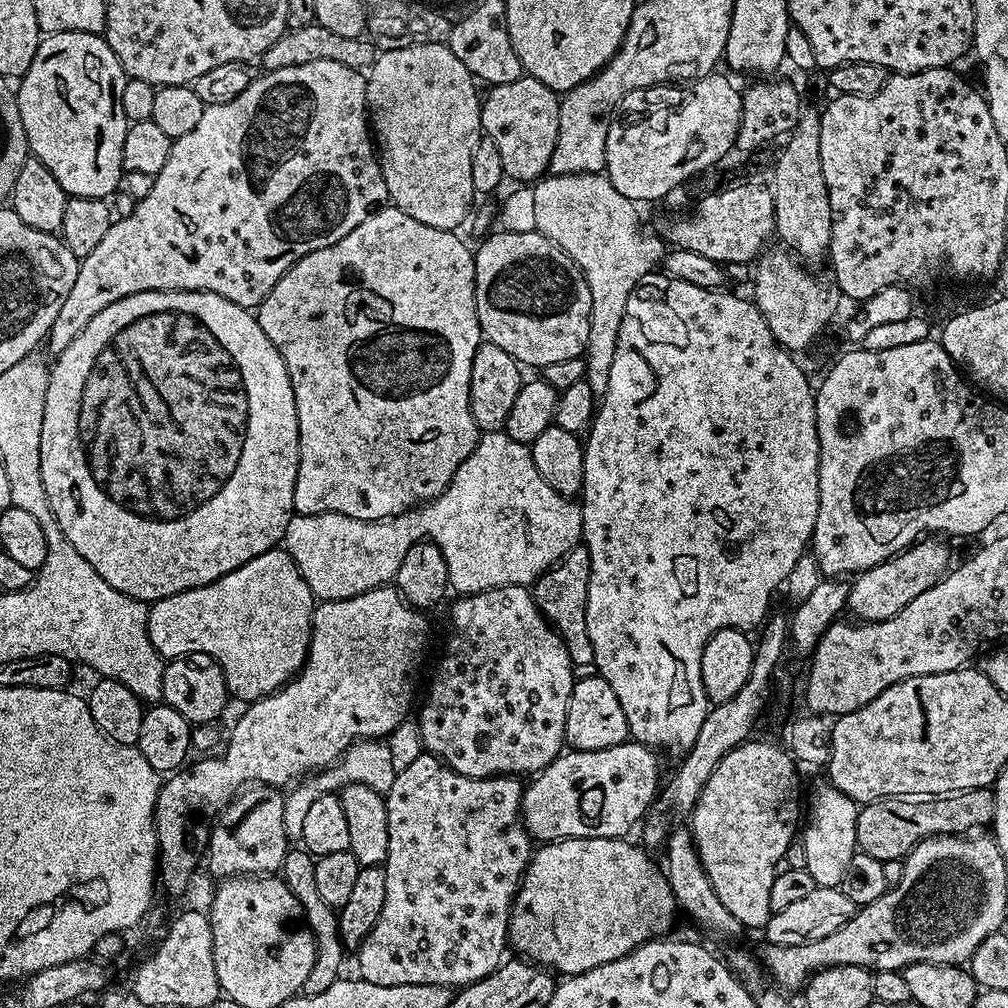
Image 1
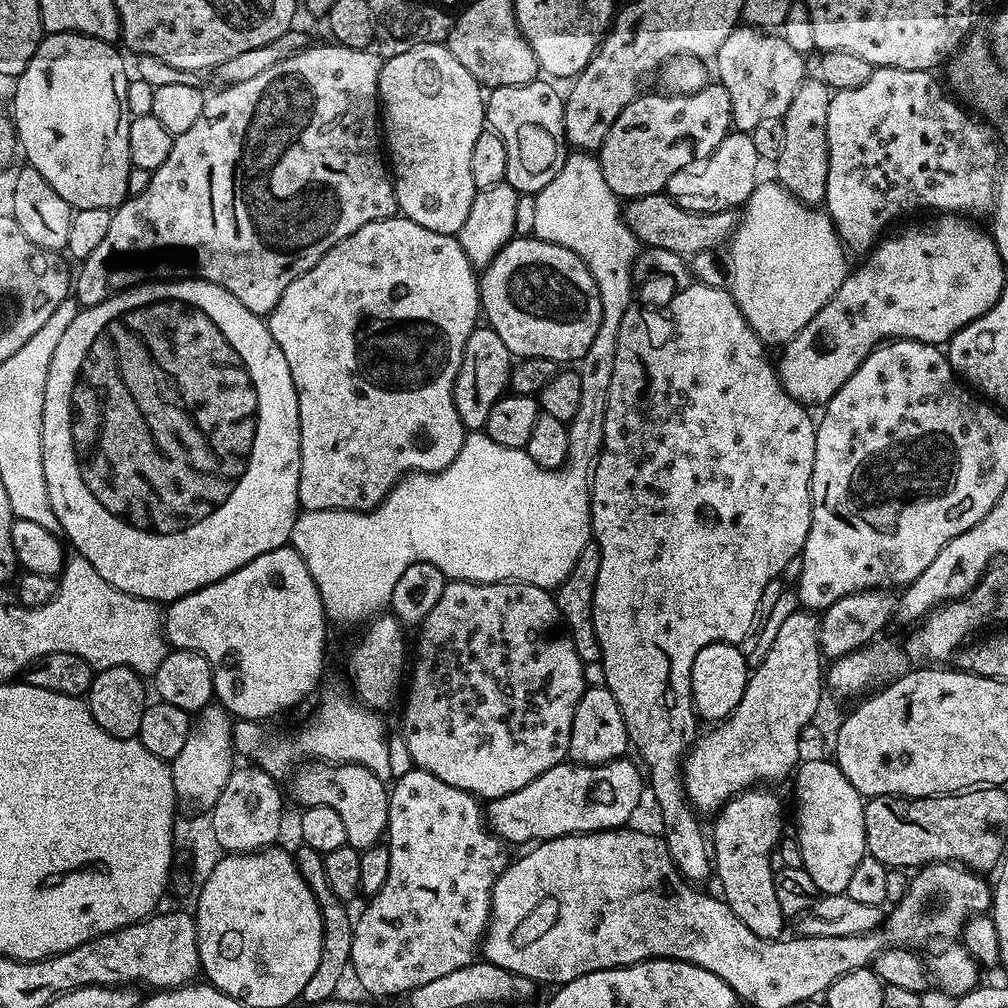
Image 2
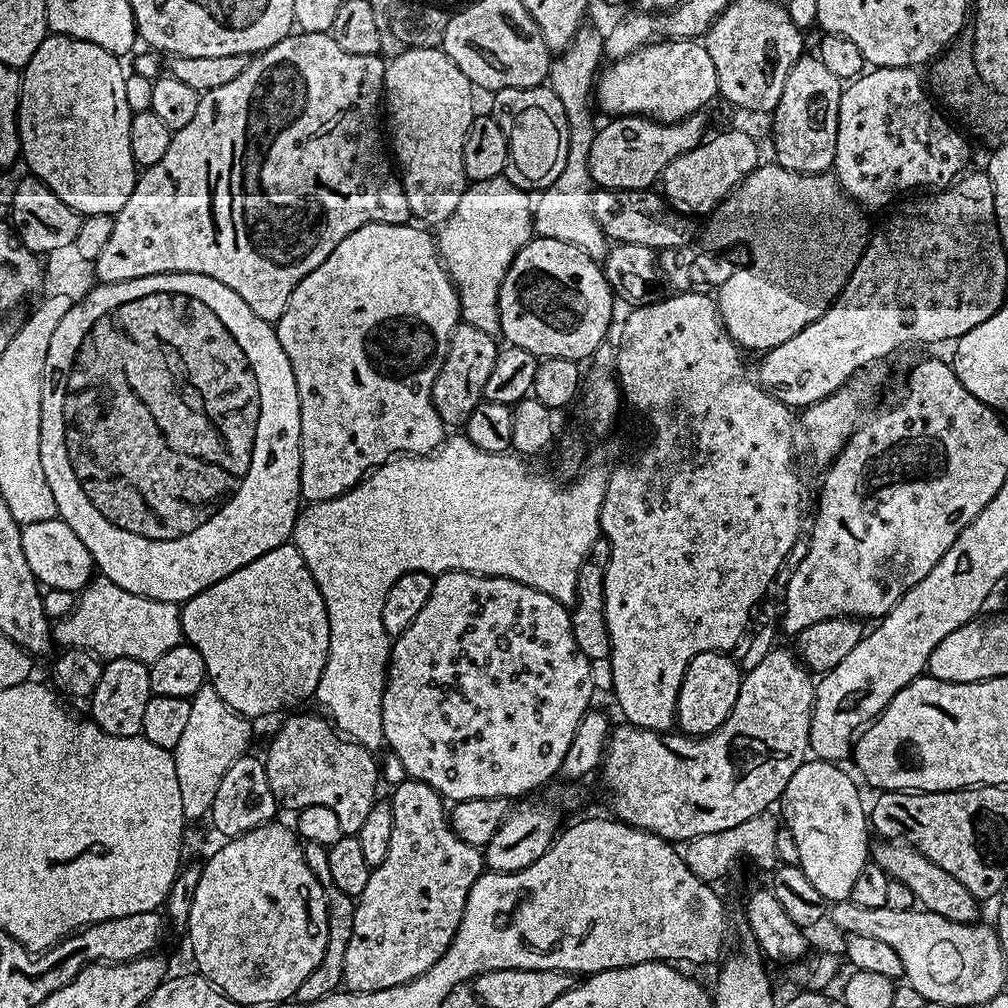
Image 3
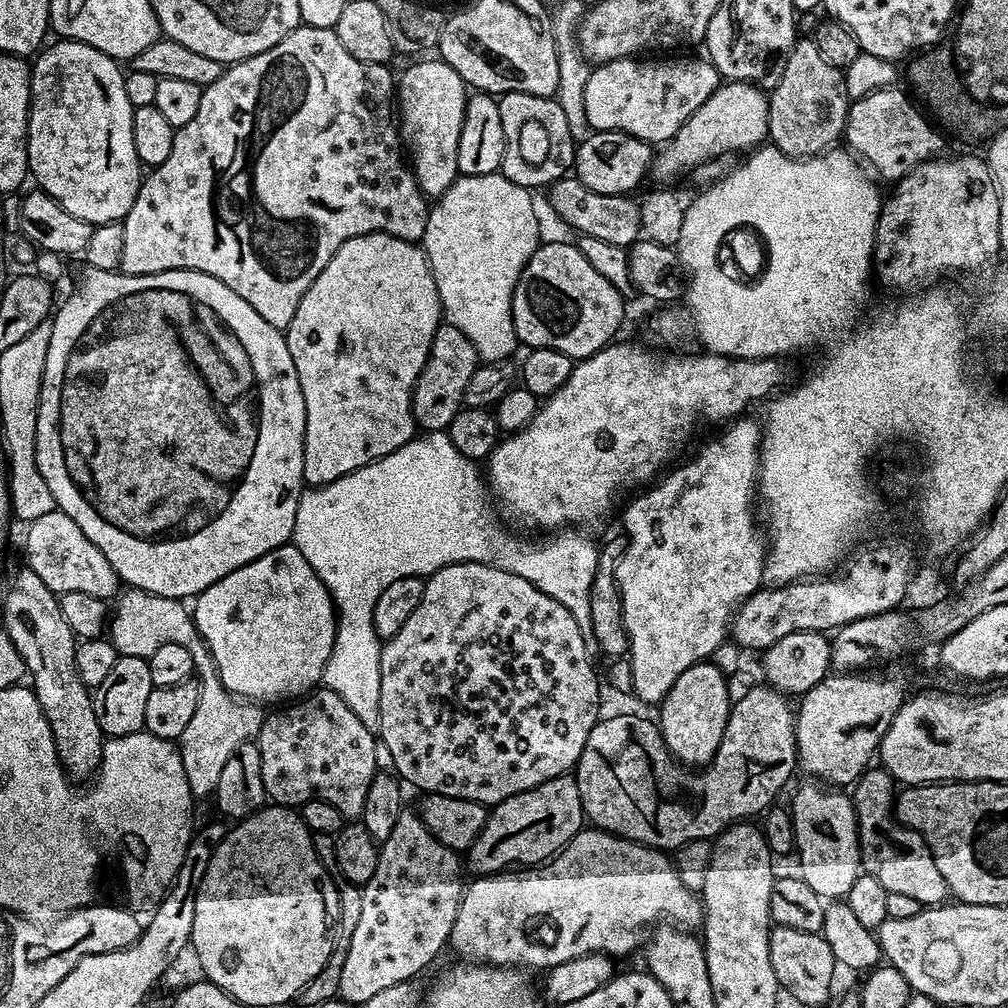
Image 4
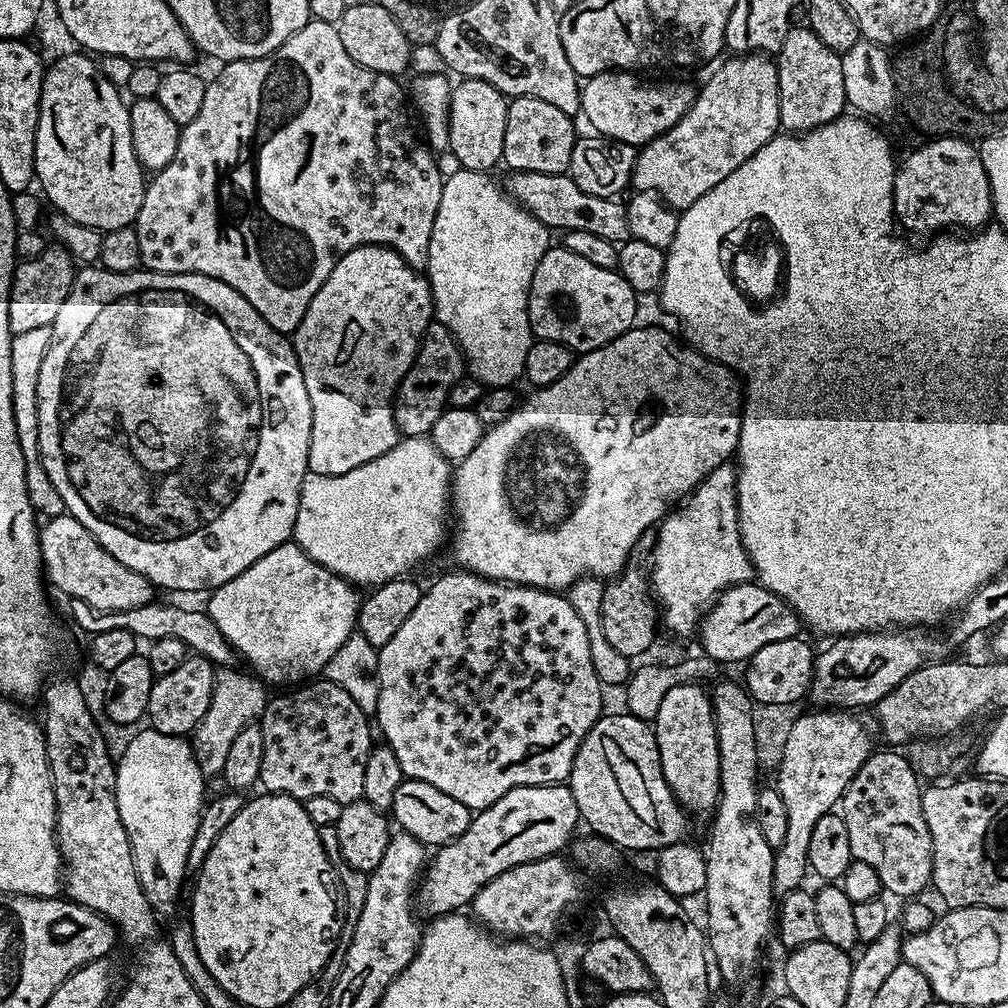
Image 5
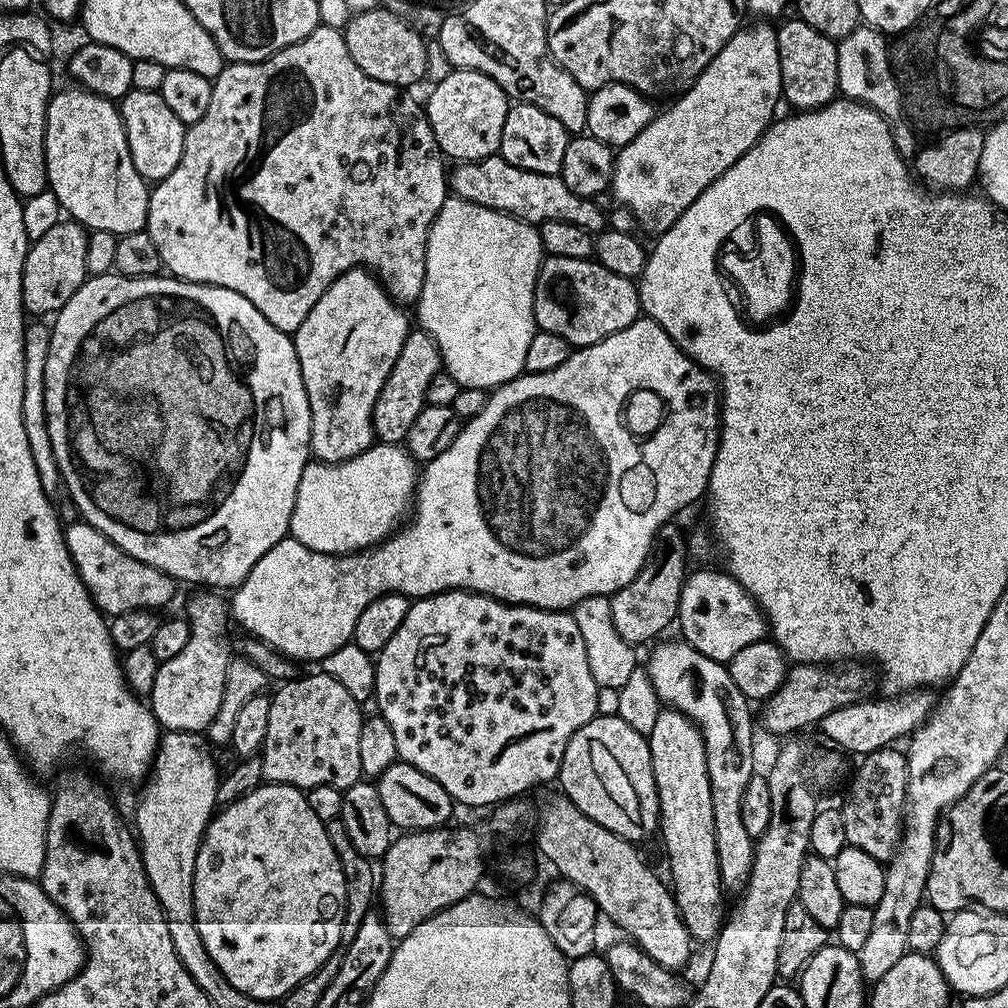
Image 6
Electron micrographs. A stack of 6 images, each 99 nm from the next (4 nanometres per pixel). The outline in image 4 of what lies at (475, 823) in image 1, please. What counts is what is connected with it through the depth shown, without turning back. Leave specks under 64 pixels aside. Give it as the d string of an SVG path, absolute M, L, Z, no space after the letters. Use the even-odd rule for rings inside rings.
M405 810L400 813L390 838L383 840L379 849L380 857L374 878L362 886L362 914L358 918L354 938L350 938L350 950L346 950L346 963L342 966L338 996L353 1006L358 1002L367 1002L381 990L416 978L440 951L445 951L466 887L461 853L438 842L438 838L430 834L415 811Z

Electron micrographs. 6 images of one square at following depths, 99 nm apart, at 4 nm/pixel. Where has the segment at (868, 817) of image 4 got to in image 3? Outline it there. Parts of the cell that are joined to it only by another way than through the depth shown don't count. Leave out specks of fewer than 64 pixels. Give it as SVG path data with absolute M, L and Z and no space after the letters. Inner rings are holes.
M880 840L871 845L870 860L871 863L882 866L882 870L887 874L889 880L903 882L914 893L917 905L923 911L942 914L942 918L946 918L950 922L962 922L963 924L975 924L981 919L981 901L977 900L974 894L970 894L970 890L966 890L966 886L962 886L962 882L958 882L953 876L946 874L946 870L942 870L942 866L930 862L930 858L909 848L908 845Z

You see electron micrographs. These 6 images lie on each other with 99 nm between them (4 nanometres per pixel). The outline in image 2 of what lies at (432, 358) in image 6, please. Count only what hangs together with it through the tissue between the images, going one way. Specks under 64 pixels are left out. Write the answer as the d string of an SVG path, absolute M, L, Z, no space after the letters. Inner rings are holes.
M478 326L466 338L466 350L462 350L462 366L458 370L458 378L454 382L454 406L458 410L458 418L462 418L465 429L483 429L486 418L490 418L490 408L494 402L498 402L501 396L509 391L509 379L514 367L514 357L512 351L498 338L498 334L493 328Z

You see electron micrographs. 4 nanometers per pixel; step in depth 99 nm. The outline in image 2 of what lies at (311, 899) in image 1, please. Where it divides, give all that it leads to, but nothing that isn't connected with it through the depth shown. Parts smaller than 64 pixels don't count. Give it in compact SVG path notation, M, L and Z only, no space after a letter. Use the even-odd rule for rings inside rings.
M301 843L294 852L294 859L298 870L302 874L304 881L310 886L310 890L316 896L316 901L320 904L322 914L322 958L318 958L318 970L314 970L314 975L310 977L310 982L306 982L303 1003L319 1006L323 1000L333 999L340 988L340 983L344 980L344 972L349 971L352 963L352 943L354 942L353 913L348 913L349 905L336 897L334 890L330 890L330 881L326 878L326 866L324 865L324 853L314 850L310 846Z

